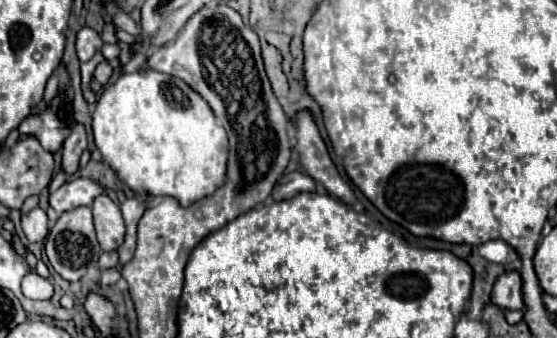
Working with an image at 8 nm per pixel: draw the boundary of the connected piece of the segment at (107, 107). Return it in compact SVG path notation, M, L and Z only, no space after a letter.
M156 70L122 74L114 84L104 88L98 98L92 120L96 148L104 162L116 172L116 176L134 192L142 196L172 196L180 204L188 206L204 196L212 196L220 184L224 184L228 166L228 136L216 122L208 102L194 92L184 80L168 76Z

